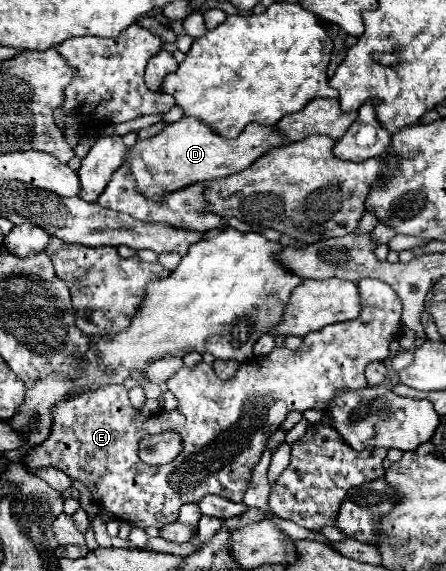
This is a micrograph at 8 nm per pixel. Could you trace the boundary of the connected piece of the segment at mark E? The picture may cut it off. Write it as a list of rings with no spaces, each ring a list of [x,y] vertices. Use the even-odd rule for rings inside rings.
[[[362,280],[358,284],[364,300],[362,314],[356,320],[338,322],[332,326],[326,326],[318,332],[310,332],[304,336],[302,348],[288,350],[284,346],[274,348],[268,356],[254,358],[246,364],[240,364],[238,372],[230,380],[218,380],[212,366],[198,362],[196,366],[188,368],[182,366],[170,380],[166,380],[168,390],[178,398],[178,408],[166,412],[160,410],[158,414],[152,414],[148,420],[138,418],[136,410],[130,408],[126,388],[122,384],[116,386],[102,386],[94,392],[82,392],[76,396],[68,396],[54,404],[52,410],[52,432],[46,438],[46,442],[26,456],[24,464],[30,468],[44,468],[54,466],[66,472],[70,478],[78,478],[84,482],[92,494],[94,502],[104,506],[114,514],[116,520],[130,522],[140,528],[162,528],[170,522],[176,522],[178,510],[182,504],[198,502],[206,494],[224,496],[232,502],[242,502],[242,496],[246,492],[246,482],[250,478],[250,470],[258,464],[262,450],[270,438],[270,434],[286,420],[286,414],[290,410],[326,410],[330,406],[332,396],[340,390],[358,390],[366,388],[366,376],[364,368],[368,362],[374,360],[386,360],[388,358],[388,344],[390,340],[400,332],[400,312],[402,302],[396,296],[396,292],[380,282],[380,280]],[[166,430],[178,432],[182,438],[182,452],[164,466],[150,466],[140,460],[138,456],[138,444],[142,438],[152,434],[162,434]]]

